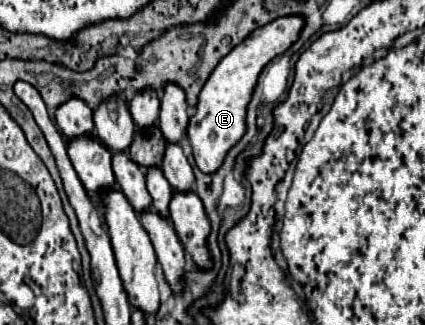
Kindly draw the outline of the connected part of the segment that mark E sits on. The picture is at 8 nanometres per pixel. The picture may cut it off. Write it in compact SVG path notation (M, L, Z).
M277 17L255 29L241 45L237 45L229 55L225 55L215 71L209 75L207 83L203 85L195 113L189 119L187 139L191 143L191 151L195 157L197 167L203 173L213 173L223 163L225 153L243 137L245 133L245 107L251 99L253 87L257 83L257 75L261 69L277 55L283 55L301 35L305 27L305 17Z

